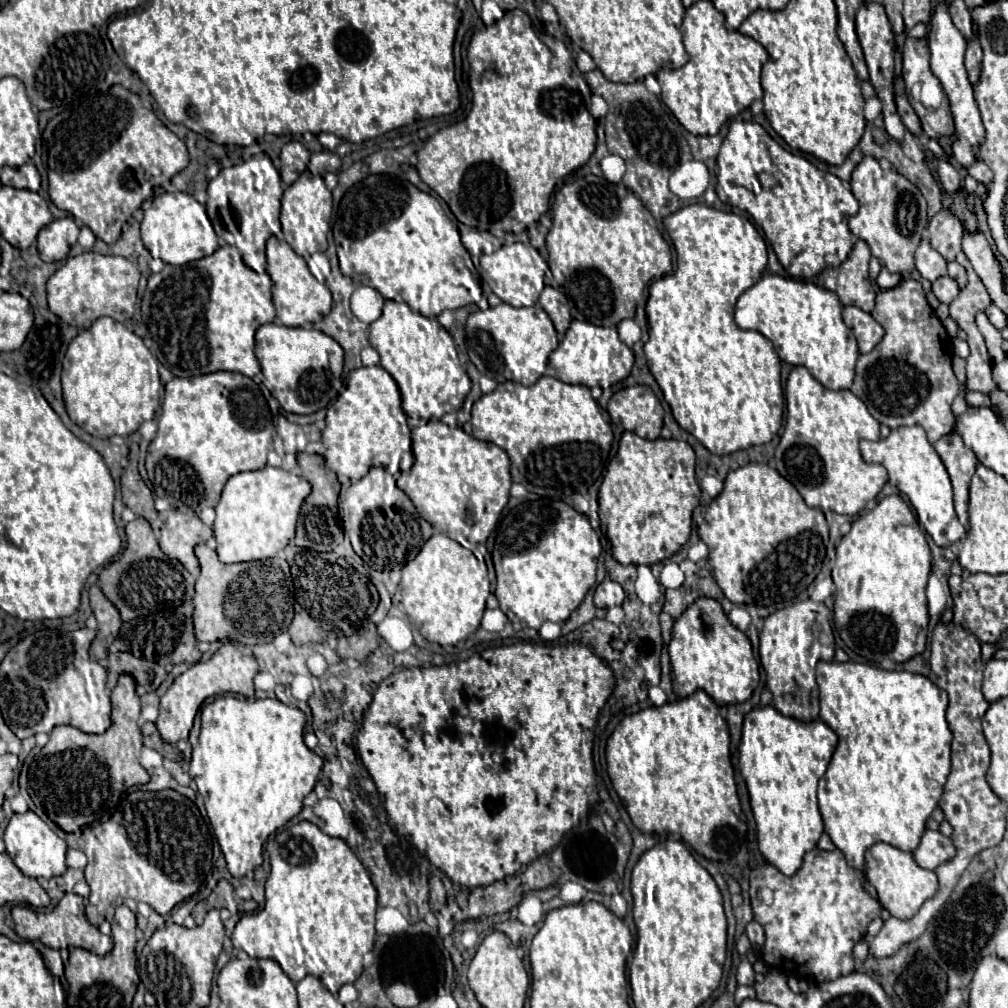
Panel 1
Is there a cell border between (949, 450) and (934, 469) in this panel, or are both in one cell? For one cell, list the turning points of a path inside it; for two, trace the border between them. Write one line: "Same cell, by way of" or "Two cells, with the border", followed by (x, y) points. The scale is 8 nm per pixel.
Two cells, with the border (934, 445), (936, 452), (940, 455), (950, 475), (953, 486), (953, 501), (958, 520), (967, 529)

